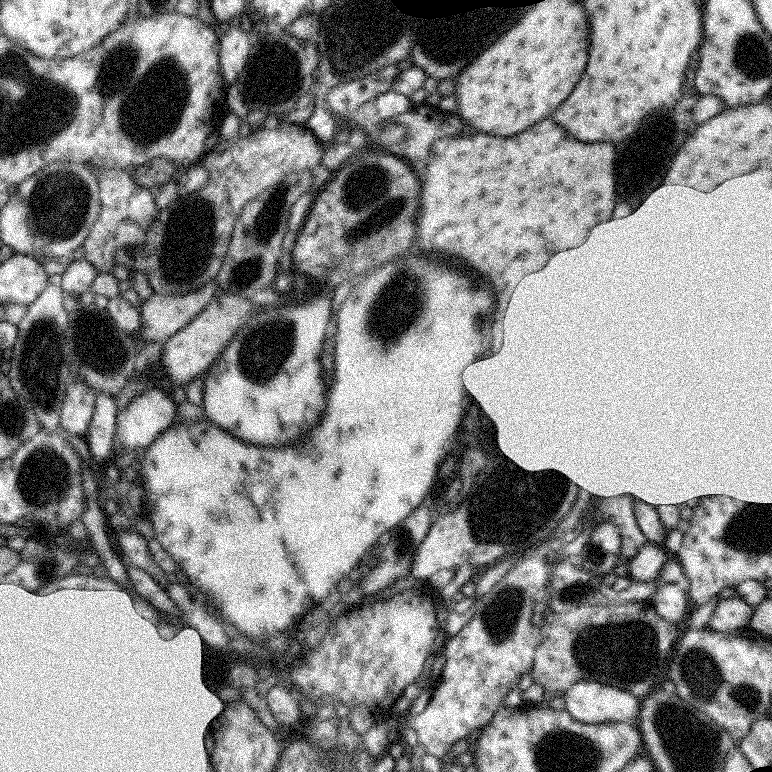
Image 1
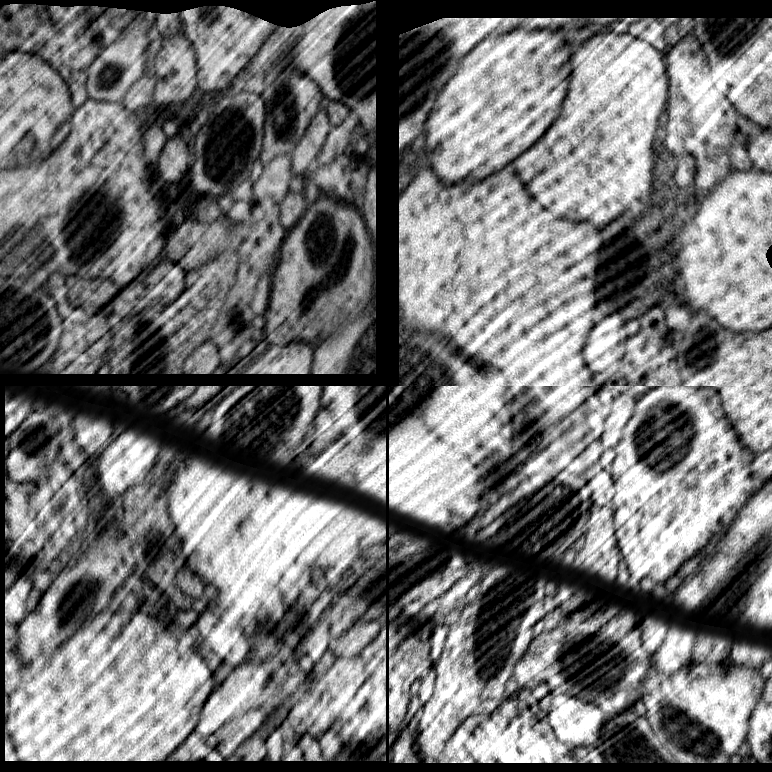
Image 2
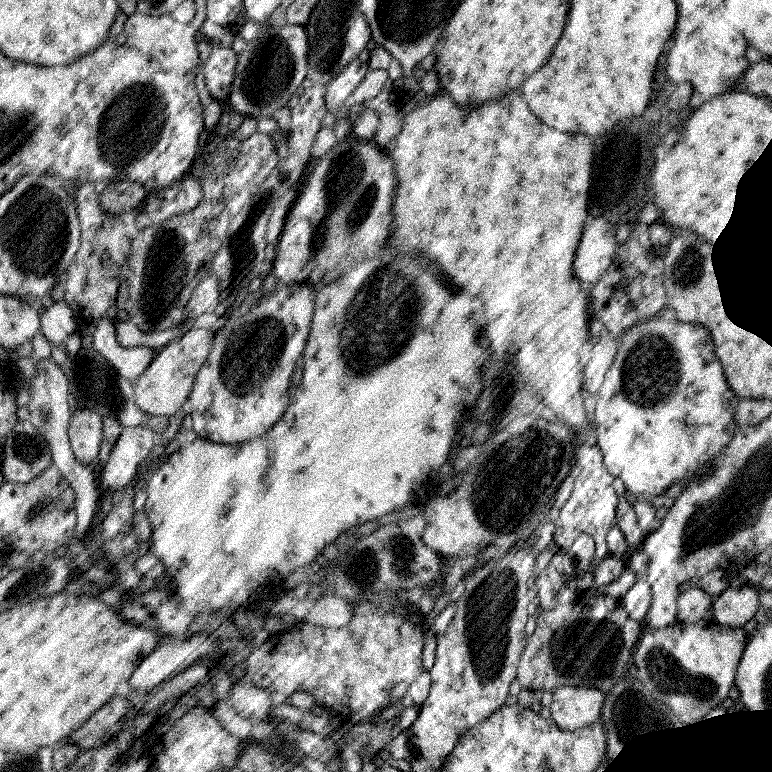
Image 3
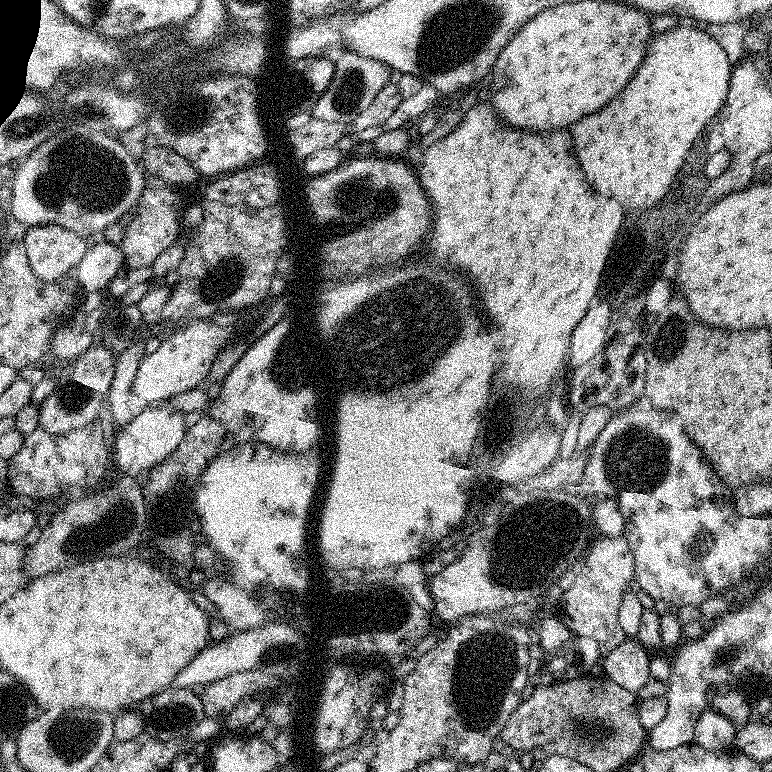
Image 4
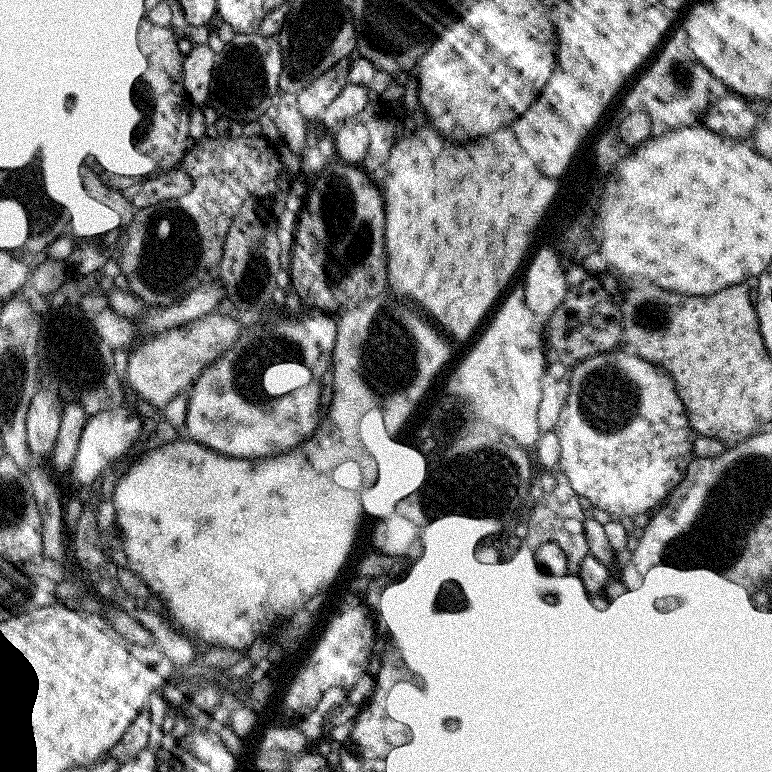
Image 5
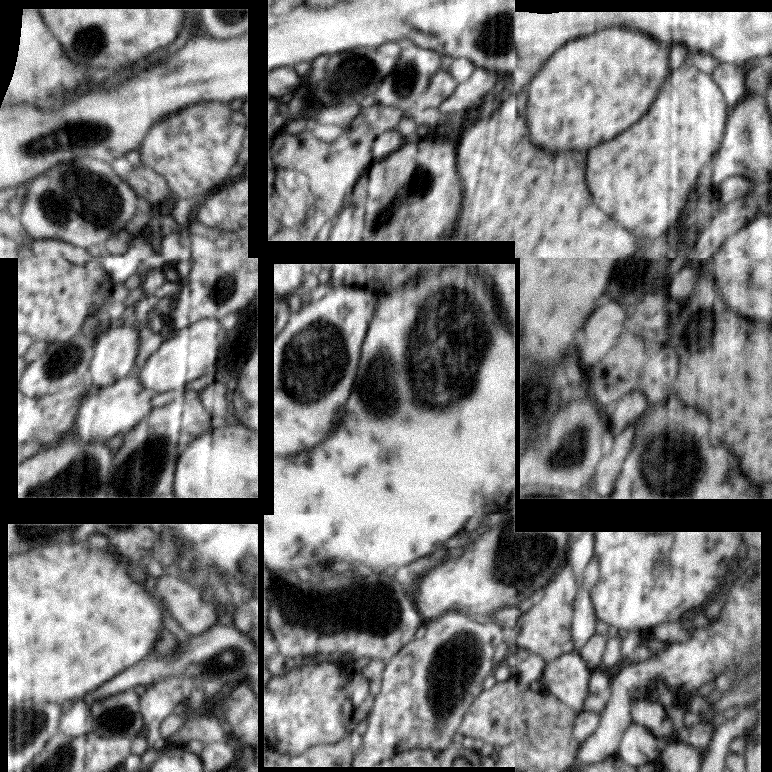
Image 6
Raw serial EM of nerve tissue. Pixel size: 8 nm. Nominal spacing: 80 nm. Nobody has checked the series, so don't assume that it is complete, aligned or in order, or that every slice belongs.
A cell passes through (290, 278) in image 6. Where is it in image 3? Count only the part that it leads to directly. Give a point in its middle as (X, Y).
(205, 297)

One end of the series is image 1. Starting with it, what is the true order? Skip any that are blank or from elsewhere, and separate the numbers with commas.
1, 5, 3, 2, 4, 6

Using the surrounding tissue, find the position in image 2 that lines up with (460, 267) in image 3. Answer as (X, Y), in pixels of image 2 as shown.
(474, 353)

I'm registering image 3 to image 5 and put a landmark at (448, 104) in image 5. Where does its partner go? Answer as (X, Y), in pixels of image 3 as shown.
(457, 84)

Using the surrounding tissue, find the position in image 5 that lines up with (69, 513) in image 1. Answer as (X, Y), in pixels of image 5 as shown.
(36, 547)

